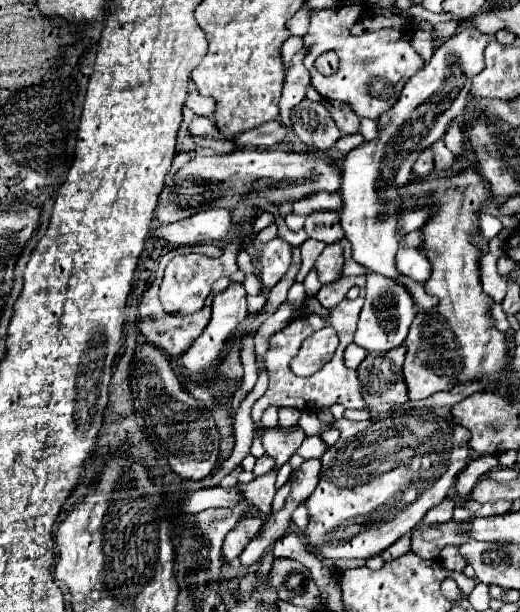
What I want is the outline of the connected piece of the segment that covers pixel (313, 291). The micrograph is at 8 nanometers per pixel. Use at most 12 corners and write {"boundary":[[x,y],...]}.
{"boundary":[[312,268],[304,282],[307,298],[317,295],[322,284]]}

